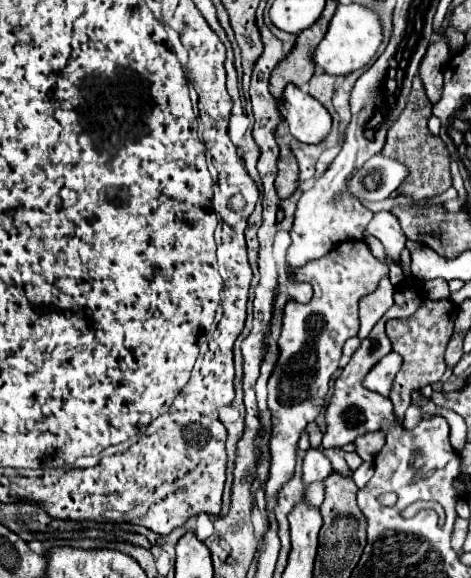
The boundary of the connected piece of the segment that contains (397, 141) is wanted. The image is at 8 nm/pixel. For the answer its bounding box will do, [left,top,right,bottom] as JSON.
[382,76,452,202]

